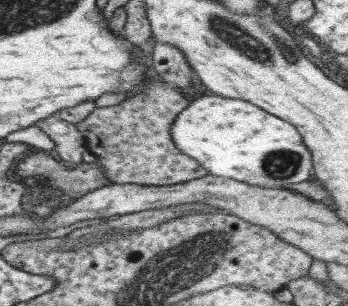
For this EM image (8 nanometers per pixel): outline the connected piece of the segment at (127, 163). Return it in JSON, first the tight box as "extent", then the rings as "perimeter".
{"extent":[74,71,210,186],"perimeter":[[[153,71],[146,79],[142,93],[118,105],[94,109],[74,125],[83,135],[85,149],[95,155],[105,178],[112,184],[167,186],[210,174],[194,159],[178,151],[169,134],[175,115],[188,105],[189,101],[183,96],[185,91],[164,84]]]}

